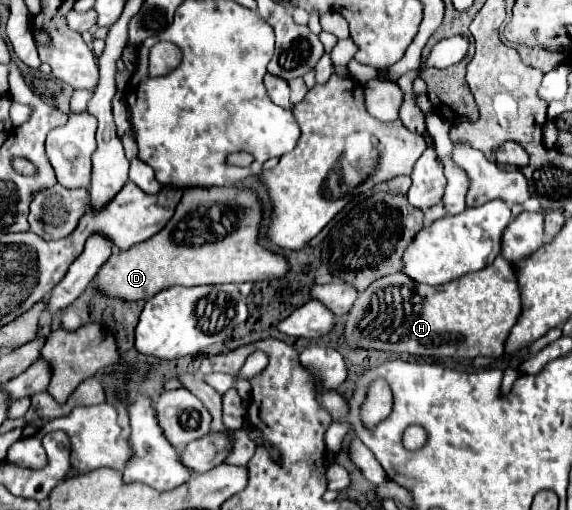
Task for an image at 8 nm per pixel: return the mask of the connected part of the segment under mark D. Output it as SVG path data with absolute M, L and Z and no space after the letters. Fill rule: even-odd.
M194 187L182 193L170 223L148 241L142 241L128 251L114 253L98 271L94 279L98 291L128 301L140 301L156 295L172 285L214 285L214 283L258 283L282 279L290 271L290 263L284 255L272 253L258 243L258 231L262 223L262 203L256 191L242 187Z

